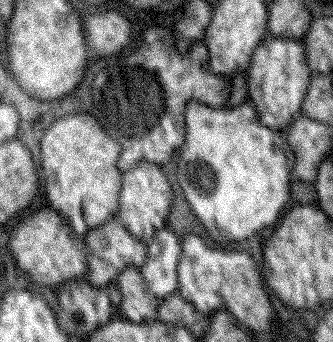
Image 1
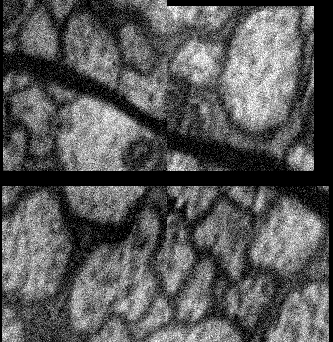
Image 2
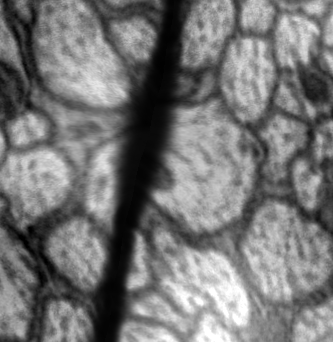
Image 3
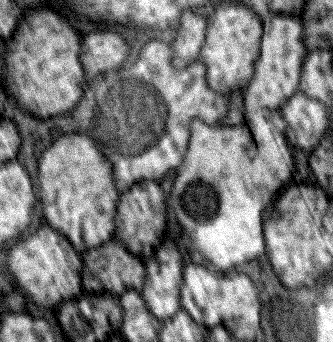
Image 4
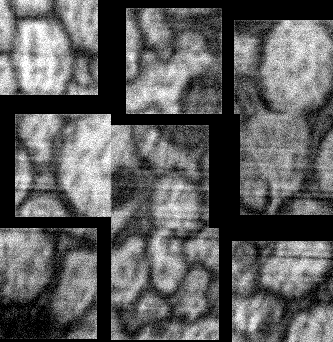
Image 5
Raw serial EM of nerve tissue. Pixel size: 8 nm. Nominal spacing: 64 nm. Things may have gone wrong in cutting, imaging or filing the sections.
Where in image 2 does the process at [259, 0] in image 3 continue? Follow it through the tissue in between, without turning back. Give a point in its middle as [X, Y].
[38, 42]

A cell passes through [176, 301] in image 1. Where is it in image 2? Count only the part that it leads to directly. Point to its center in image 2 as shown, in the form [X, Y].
[163, 312]

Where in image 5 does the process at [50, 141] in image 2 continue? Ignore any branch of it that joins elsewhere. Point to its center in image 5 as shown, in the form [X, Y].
[38, 131]

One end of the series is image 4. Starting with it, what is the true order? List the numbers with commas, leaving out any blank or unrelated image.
4, 5, 1, 3, 2

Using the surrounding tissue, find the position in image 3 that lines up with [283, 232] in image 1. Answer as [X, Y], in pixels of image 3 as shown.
[255, 227]

